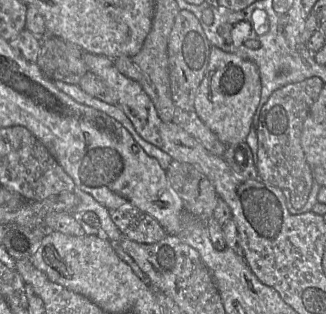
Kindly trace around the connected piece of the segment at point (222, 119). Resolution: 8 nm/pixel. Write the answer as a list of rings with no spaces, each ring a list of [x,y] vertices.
[[[211,46],[209,63],[194,100],[195,112],[225,145],[245,141],[260,92],[260,74],[255,63]]]

